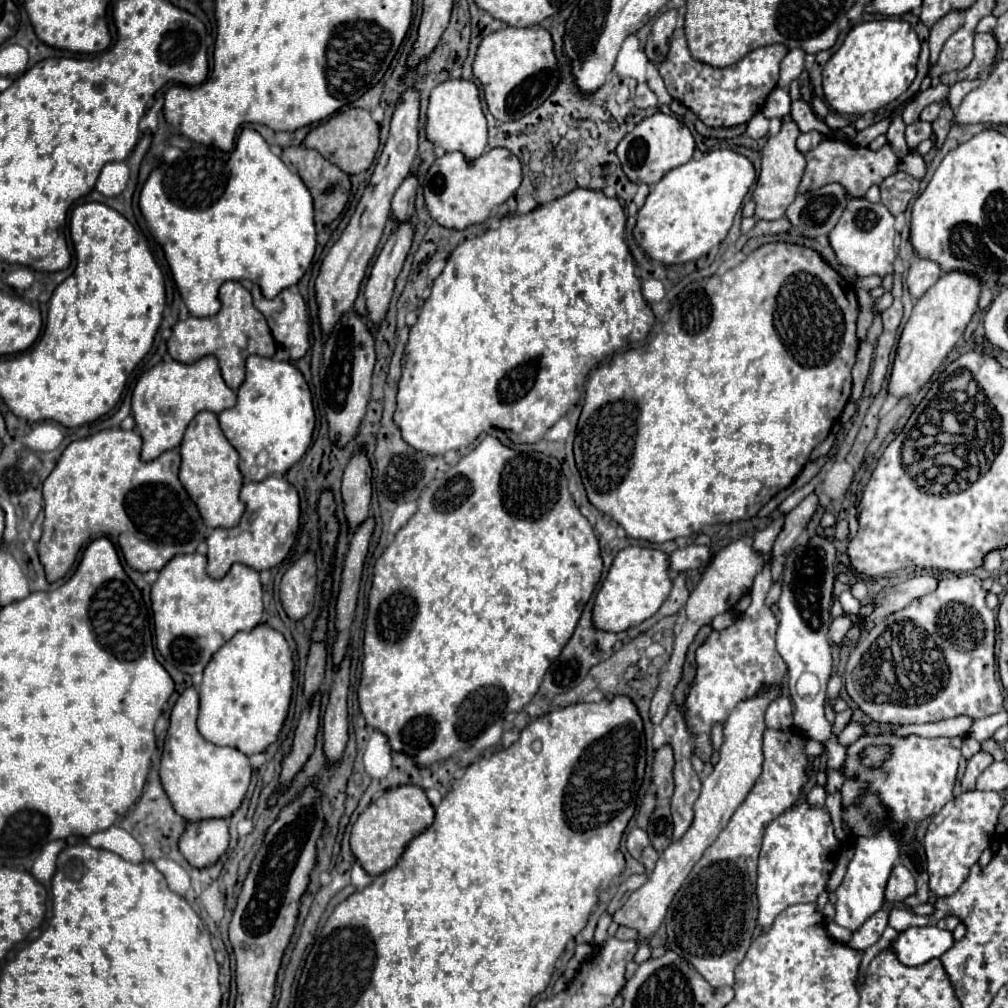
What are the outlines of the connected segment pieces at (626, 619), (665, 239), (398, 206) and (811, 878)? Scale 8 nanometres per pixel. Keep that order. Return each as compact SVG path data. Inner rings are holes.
M625 547L619 551L607 573L607 579L595 597L595 627L619 633L649 619L671 593L673 581L667 569L667 557L667 553L653 547Z
M715 149L701 159L691 159L685 165L671 169L651 187L645 205L639 209L633 237L651 259L665 265L695 261L727 237L735 213L753 181L753 163L731 149Z
M409 173L407 179L399 185L399 189L395 191L395 197L393 197L393 217L395 221L407 221L413 211L415 211L415 195L417 195L417 187L419 187L419 179L417 179L417 173Z
M799 803L769 823L763 837L757 875L759 925L771 927L775 917L797 903L815 903L831 877L841 843L835 837L831 815L825 807Z

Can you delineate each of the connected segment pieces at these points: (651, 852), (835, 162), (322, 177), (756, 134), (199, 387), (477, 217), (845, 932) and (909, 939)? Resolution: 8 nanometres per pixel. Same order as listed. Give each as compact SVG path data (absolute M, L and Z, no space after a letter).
M649 845L649 847L645 847L645 851L643 851L643 855L641 855L641 863L645 865L645 869L647 869L647 873L651 873L651 869L655 867L655 861L657 861L657 857L659 857L659 853Z
M823 139L815 149L805 153L805 159L807 169L799 183L799 193L813 191L829 183L839 183L851 197L865 197L869 187L881 185L881 181L893 175L899 167L899 157L891 151L889 145L883 145L879 151L871 151L869 147L859 147L841 139Z
M287 147L283 151L283 159L289 159L289 163L293 163L295 171L299 173L299 177L303 177L303 183L307 185L307 189L311 189L313 201L315 201L315 221L317 223L333 223L345 209L347 199L351 195L351 181L349 175L343 173L337 165L331 165L325 157L321 157L319 151L307 149L307 147Z
M755 113L755 117L747 123L745 135L753 137L753 139L759 139L759 137L763 137L767 133L767 129L769 129L769 119L763 117L763 113Z
M203 357L191 365L179 363L179 361L161 361L149 371L141 375L133 389L133 417L137 423L137 429L143 437L143 451L141 459L143 461L153 461L161 453L175 449L181 445L183 433L189 425L189 421L199 413L199 411L213 411L221 413L229 407L235 407L237 395L231 391L221 373L219 373L219 361L217 357Z
M495 147L475 161L467 161L463 153L451 151L439 157L427 171L423 183L425 205L431 217L449 229L465 229L485 221L495 207L505 203L521 185L521 161L503 147Z
M835 922L827 923L826 931L831 937L842 943L848 943L852 937L852 933L849 929L840 927Z
M931 925L931 927L911 927L899 933L891 949L897 953L903 965L915 967L927 963L929 959L941 957L947 949L951 949L953 943L955 939L951 931Z

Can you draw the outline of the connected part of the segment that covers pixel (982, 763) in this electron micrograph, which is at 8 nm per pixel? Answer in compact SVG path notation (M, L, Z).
M985 751L975 753L975 755L967 761L967 769L965 769L965 775L963 775L963 779L961 779L963 791L975 789L975 781L977 781L977 777L979 777L979 773L983 773L991 763L993 763L993 757L991 757L989 753L985 753Z

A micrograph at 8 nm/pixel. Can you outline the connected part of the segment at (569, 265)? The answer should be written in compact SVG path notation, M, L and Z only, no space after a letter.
M575 189L553 203L541 205L531 213L507 215L501 219L497 229L489 229L475 239L465 239L451 253L447 267L435 279L431 295L421 307L417 323L411 327L409 341L402 359L401 381L398 383L397 411L395 423L401 429L403 439L427 455L443 455L451 449L461 449L471 445L489 427L503 429L513 443L537 443L543 439L545 431L561 419L571 405L575 405L583 393L583 383L587 381L589 369L593 369L605 355L615 353L633 341L647 337L655 317L649 303L641 295L641 281L635 277L635 261L623 239L625 233L625 209L617 197L607 197L603 191Z

